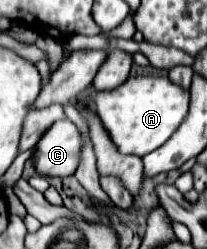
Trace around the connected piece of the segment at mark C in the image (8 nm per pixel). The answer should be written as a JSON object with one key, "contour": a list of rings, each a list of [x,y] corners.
{"contour":[[[64,119],[54,123],[34,151],[34,163],[44,177],[68,177],[76,173],[82,151],[80,129]]]}

